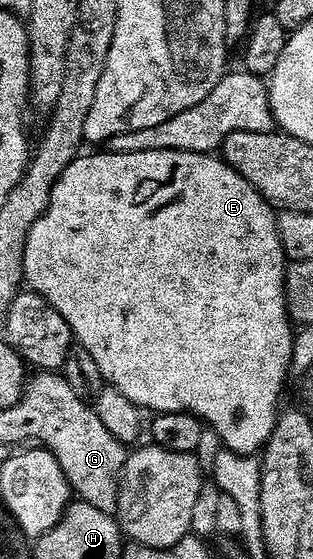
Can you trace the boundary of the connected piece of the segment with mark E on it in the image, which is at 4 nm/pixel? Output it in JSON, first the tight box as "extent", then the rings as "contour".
{"extent":[23,150,293,456],"contour":[[[91,150],[88,156],[80,154],[75,157],[73,162],[69,162],[69,166],[65,166],[61,178],[57,178],[57,182],[53,186],[53,194],[49,198],[49,206],[37,218],[37,222],[33,222],[33,230],[29,230],[29,238],[25,238],[23,279],[30,291],[35,292],[41,298],[45,298],[49,302],[49,306],[53,306],[53,310],[57,310],[57,314],[61,314],[61,318],[65,318],[69,330],[73,333],[74,343],[78,347],[89,350],[89,355],[97,362],[97,367],[101,369],[104,381],[110,387],[121,390],[121,394],[125,394],[125,398],[129,398],[139,409],[146,410],[151,414],[158,414],[160,412],[192,412],[193,415],[198,416],[200,420],[209,425],[210,431],[212,428],[223,439],[222,447],[226,451],[237,452],[241,456],[250,456],[258,453],[267,442],[271,426],[275,422],[277,409],[280,407],[279,395],[283,392],[283,379],[289,376],[291,366],[293,325],[290,316],[287,314],[287,299],[285,298],[285,290],[283,289],[283,279],[287,273],[289,261],[281,250],[281,242],[279,241],[277,226],[275,225],[276,215],[276,209],[267,203],[266,198],[253,185],[245,182],[245,178],[241,178],[241,174],[237,174],[237,170],[233,170],[222,158],[210,152],[190,152],[189,150],[108,152],[106,150]]]}

